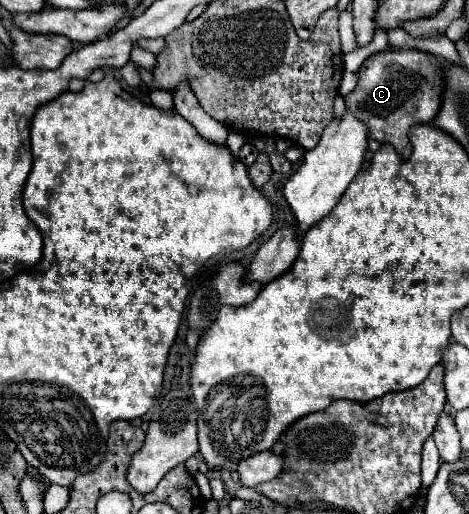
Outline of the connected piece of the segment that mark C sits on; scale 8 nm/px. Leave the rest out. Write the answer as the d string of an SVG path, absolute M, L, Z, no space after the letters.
M381 51L367 59L359 69L359 83L353 93L345 97L349 111L353 111L361 121L369 125L371 139L379 143L391 143L403 161L411 155L411 145L407 139L409 129L421 123L421 97L427 97L427 123L437 115L441 95L441 61L423 51Z

